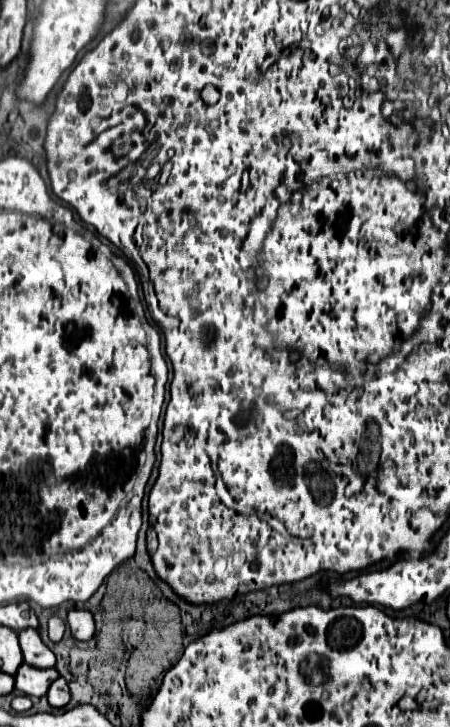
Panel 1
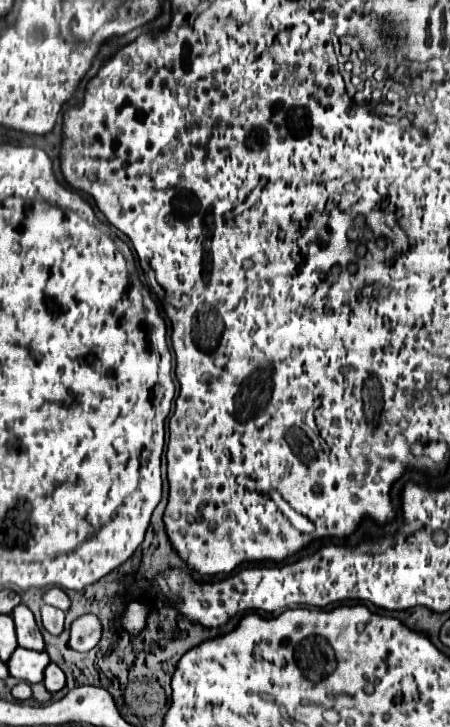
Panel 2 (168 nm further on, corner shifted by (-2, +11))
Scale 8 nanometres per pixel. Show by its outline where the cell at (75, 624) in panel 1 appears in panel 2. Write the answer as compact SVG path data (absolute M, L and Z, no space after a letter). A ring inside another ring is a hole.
M50 588L50 590L46 590L44 596L42 596L42 600L44 600L44 604L56 606L56 608L60 608L60 610L64 610L64 612L70 608L70 598L68 598L60 588Z

